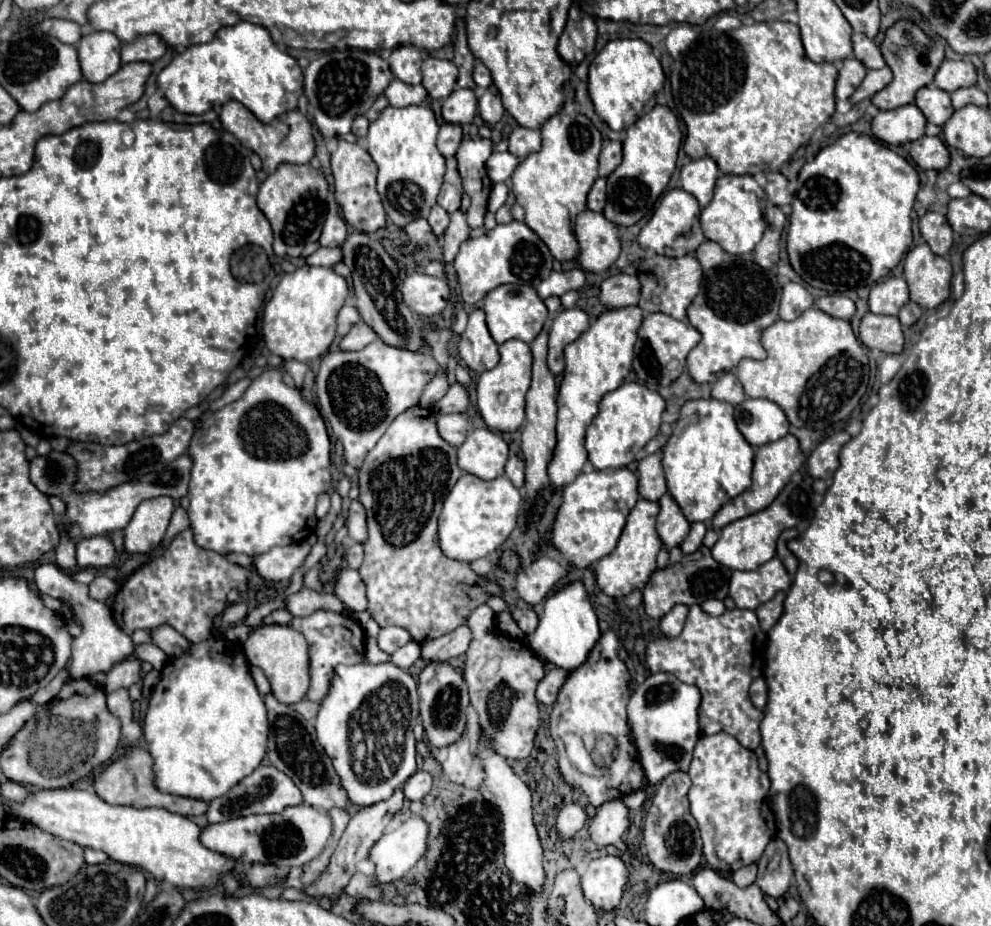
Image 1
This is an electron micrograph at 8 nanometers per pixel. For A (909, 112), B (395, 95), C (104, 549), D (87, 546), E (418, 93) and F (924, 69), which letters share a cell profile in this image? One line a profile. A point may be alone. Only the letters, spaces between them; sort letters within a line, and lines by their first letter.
A
B E
C D
F

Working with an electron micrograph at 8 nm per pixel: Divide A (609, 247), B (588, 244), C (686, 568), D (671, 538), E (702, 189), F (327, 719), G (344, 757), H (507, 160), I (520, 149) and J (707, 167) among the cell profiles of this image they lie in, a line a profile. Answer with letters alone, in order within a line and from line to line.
A B
C
D
E J
F G
H
I

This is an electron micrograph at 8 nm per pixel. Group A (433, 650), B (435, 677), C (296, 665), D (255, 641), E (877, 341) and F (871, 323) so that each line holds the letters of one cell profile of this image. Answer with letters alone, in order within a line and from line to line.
A
B
C D
E F

